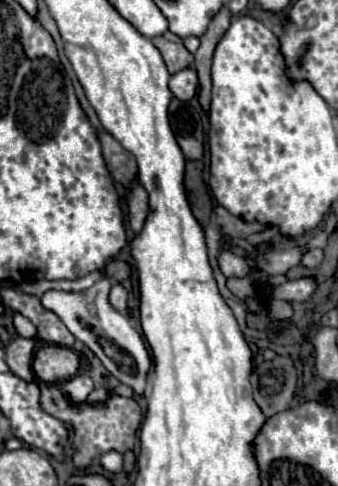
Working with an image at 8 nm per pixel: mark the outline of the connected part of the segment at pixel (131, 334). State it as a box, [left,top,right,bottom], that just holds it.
[42,277,152,395]

